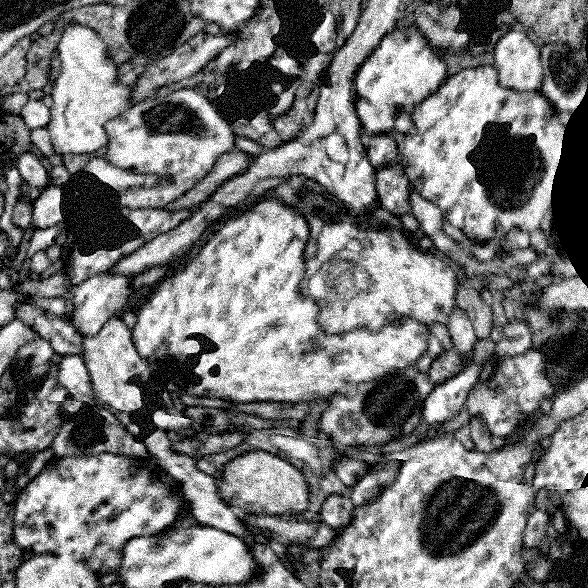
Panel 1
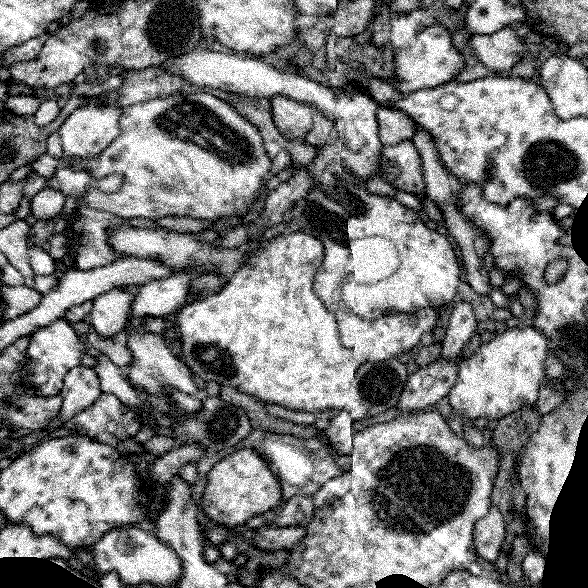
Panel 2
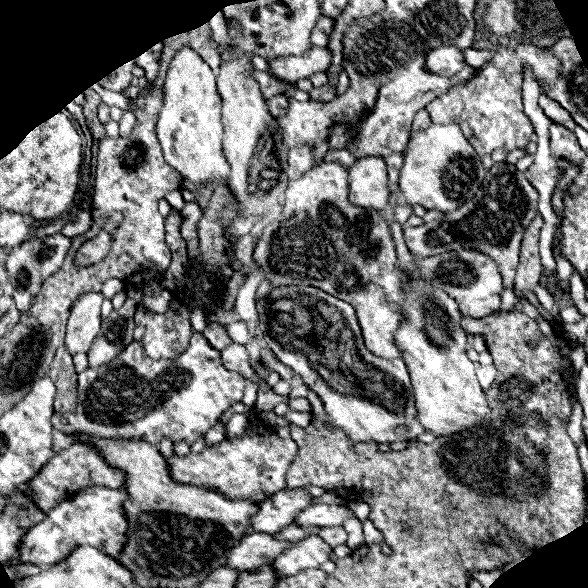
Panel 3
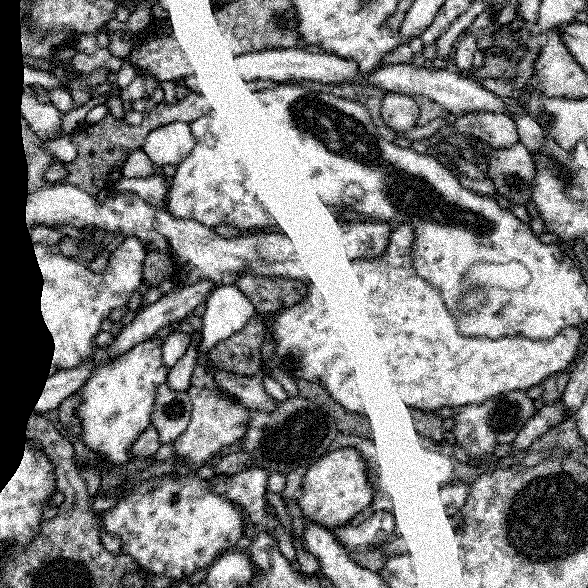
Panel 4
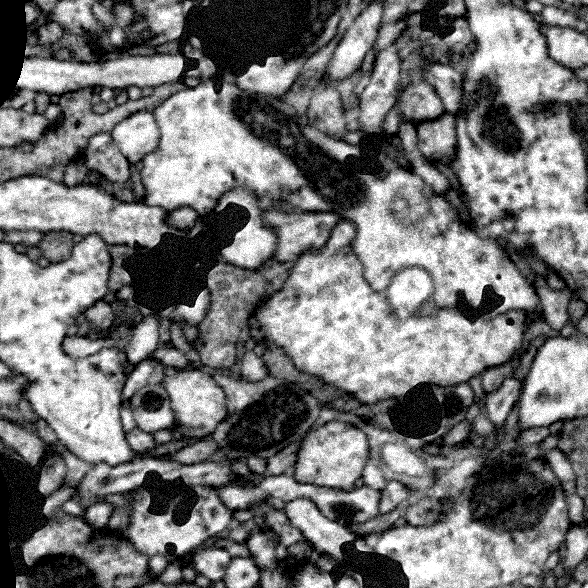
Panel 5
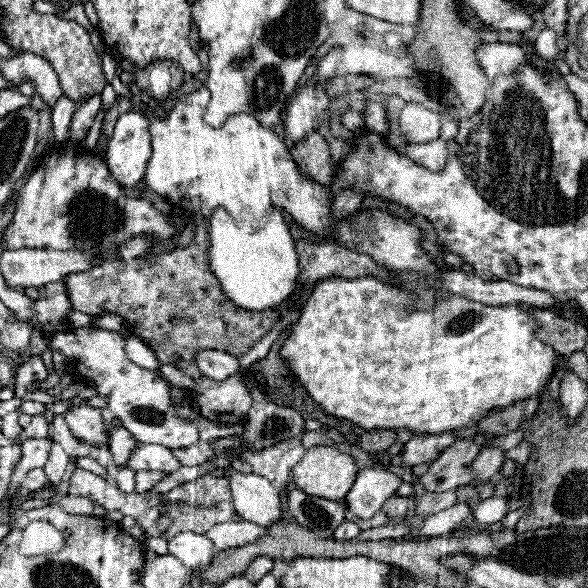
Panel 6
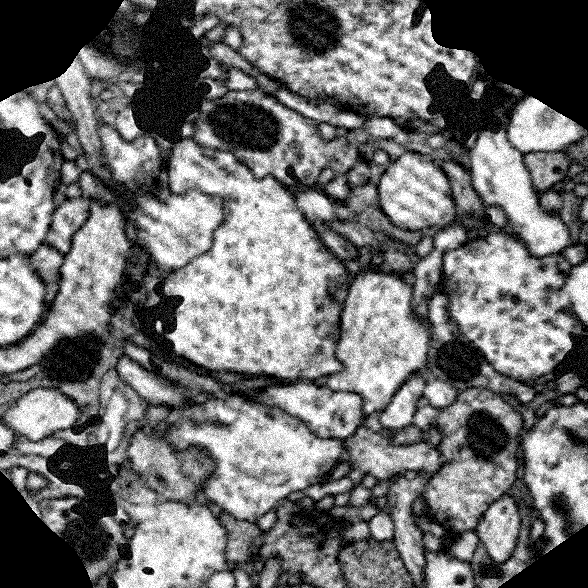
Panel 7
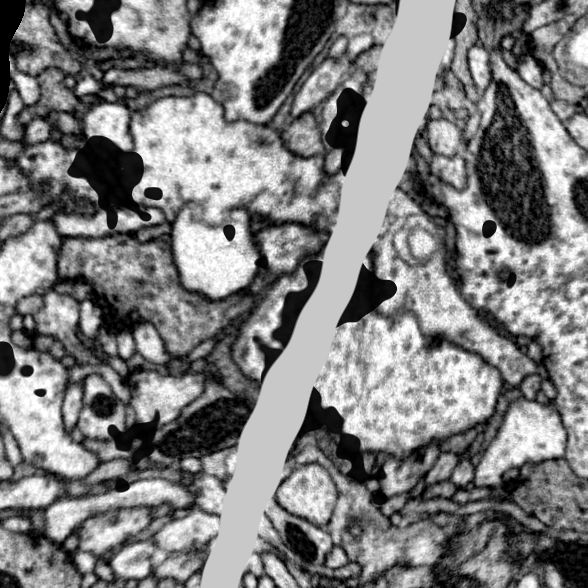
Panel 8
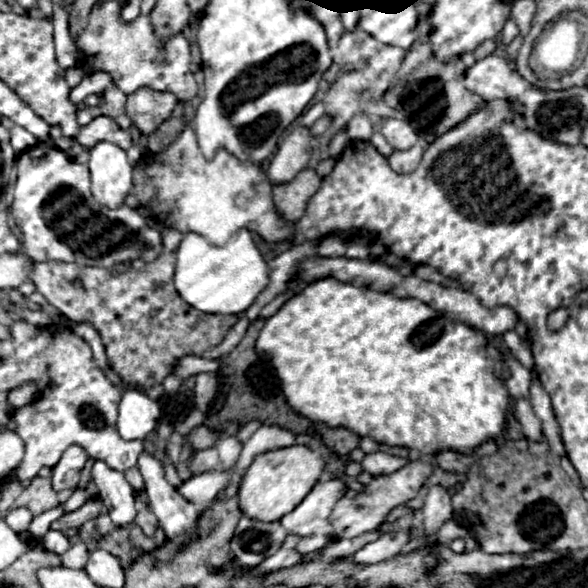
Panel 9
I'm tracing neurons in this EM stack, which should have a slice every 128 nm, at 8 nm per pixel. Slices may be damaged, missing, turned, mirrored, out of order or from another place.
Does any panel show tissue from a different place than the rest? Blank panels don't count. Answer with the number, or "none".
3

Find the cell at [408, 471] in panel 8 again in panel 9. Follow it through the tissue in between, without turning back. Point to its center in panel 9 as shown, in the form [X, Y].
[378, 464]

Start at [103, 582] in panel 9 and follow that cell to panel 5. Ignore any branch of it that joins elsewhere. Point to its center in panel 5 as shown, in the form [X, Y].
[212, 561]

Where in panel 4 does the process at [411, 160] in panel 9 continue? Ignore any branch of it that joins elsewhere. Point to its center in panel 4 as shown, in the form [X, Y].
[511, 171]

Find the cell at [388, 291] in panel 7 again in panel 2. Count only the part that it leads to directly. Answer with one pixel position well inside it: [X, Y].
[155, 369]

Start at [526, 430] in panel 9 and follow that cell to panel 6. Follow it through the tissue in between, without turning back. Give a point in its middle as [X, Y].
[578, 363]

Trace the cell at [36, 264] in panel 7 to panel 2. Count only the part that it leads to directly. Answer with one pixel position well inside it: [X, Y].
[395, 126]

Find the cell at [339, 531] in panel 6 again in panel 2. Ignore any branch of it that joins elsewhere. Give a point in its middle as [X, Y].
[333, 490]

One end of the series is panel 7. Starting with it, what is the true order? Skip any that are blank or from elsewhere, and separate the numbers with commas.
7, 1, 2, 4, 5, 8, 6, 9

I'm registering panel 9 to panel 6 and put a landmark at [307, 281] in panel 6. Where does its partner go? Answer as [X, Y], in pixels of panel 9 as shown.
[279, 287]

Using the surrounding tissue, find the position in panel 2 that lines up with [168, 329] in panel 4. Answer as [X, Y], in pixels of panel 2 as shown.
[75, 313]

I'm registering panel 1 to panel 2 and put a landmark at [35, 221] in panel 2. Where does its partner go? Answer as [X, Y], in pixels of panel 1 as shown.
[42, 226]

